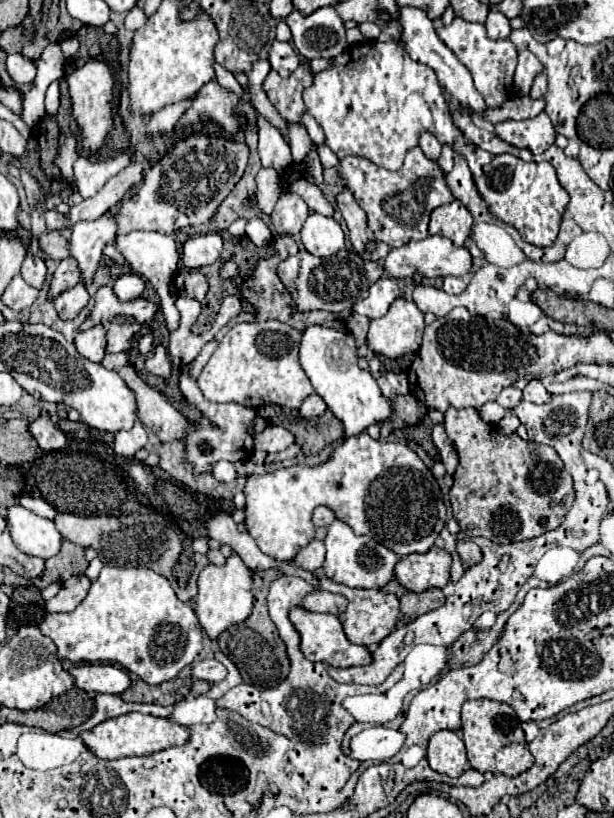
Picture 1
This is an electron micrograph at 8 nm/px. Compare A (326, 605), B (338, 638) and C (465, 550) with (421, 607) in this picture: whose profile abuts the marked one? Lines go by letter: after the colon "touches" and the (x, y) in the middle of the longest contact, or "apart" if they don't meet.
A: apart
B: apart
C: apart

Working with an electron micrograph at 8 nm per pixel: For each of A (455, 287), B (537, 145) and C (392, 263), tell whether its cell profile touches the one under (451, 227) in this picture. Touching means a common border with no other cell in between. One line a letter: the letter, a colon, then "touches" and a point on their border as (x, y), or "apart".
A: apart
B: apart
C: touches (447, 238)

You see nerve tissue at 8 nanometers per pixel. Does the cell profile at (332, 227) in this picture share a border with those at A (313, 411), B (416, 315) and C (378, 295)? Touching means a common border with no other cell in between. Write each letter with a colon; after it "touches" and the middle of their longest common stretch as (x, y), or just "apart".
A: apart
B: apart
C: apart

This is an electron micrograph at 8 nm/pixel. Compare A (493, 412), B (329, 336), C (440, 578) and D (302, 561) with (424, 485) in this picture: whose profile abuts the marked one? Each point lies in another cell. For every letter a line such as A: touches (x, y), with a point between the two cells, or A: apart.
A: apart
B: touches (354, 435)
C: touches (417, 553)
D: touches (302, 548)

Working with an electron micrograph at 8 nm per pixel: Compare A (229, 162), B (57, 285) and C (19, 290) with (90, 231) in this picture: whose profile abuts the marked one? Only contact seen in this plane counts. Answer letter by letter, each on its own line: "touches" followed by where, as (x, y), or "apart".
A: touches (115, 224)
B: touches (77, 266)
C: apart

